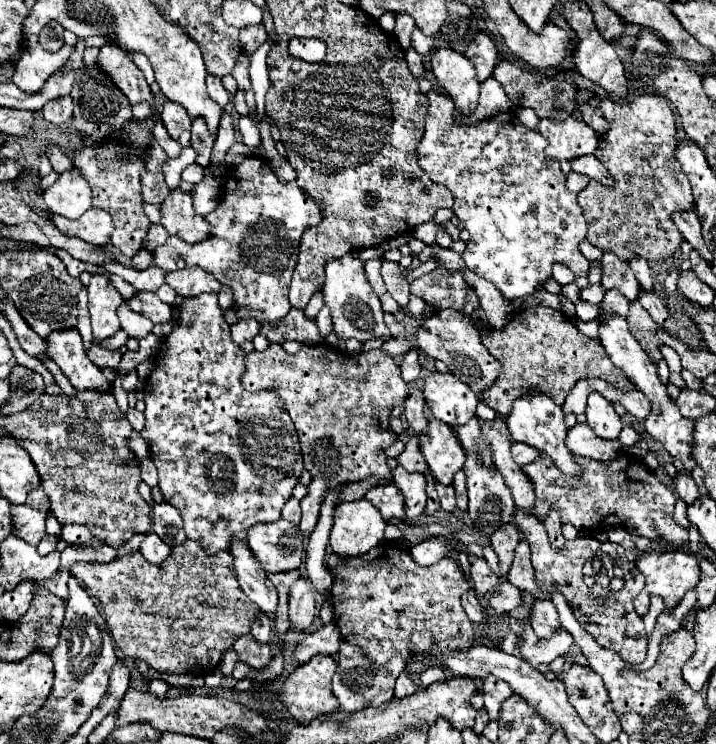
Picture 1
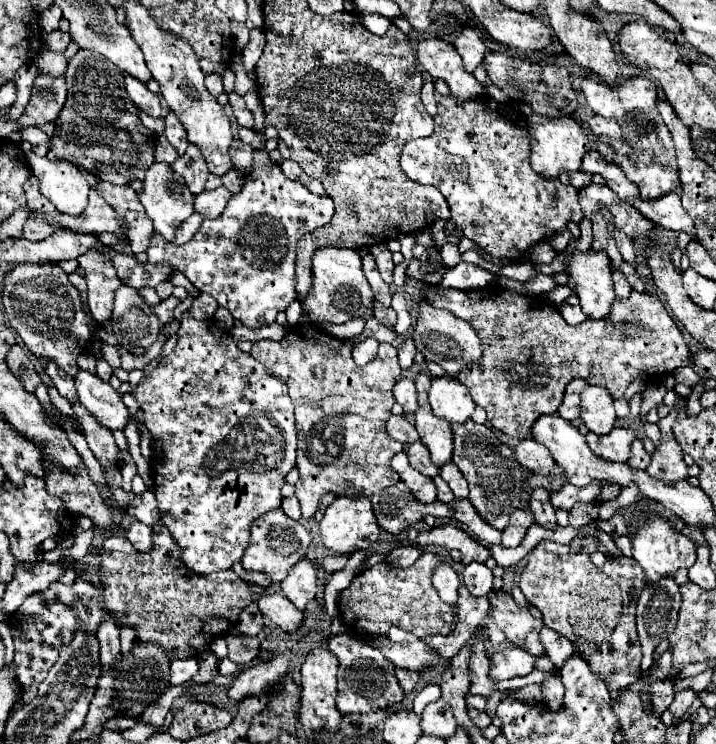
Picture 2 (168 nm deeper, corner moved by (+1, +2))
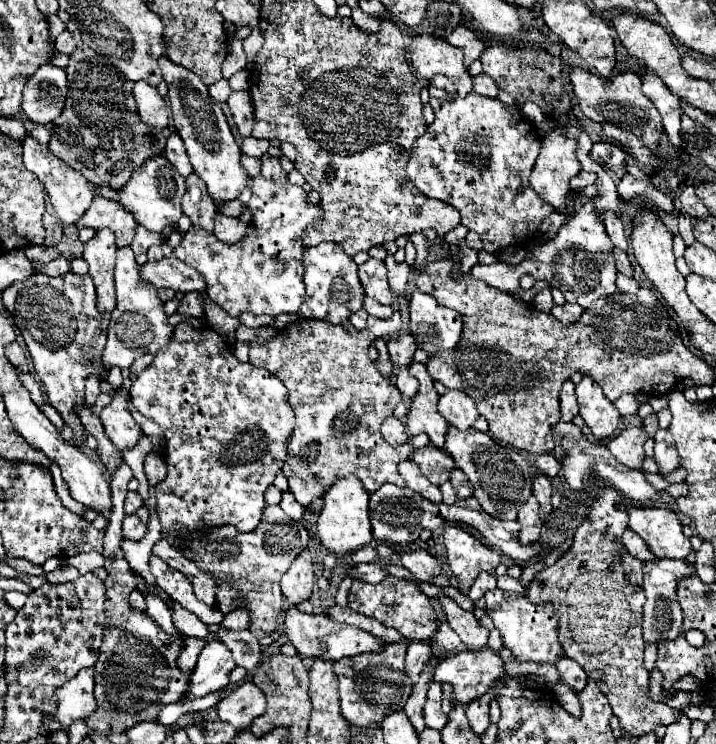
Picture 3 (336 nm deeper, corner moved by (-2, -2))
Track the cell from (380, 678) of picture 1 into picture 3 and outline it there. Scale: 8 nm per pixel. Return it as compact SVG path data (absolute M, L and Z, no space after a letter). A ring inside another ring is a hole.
M386 644L380 654L362 654L346 656L334 664L334 670L340 680L340 708L342 716L354 726L370 726L382 722L390 712L404 708L412 684L402 676L404 666L404 644Z

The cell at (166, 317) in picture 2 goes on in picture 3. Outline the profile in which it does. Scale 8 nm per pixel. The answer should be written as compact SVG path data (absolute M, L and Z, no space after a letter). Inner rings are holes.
M200 292L184 294L184 298L180 300L176 312L182 314L182 316L192 316L192 318L196 316L196 318L200 318L204 314L204 308L202 308L202 302L200 302Z

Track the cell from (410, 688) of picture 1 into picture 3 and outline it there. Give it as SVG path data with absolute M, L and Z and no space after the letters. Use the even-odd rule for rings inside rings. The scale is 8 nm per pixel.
M410 642L406 652L406 676L410 676L412 684L418 680L424 664L430 658L430 642Z

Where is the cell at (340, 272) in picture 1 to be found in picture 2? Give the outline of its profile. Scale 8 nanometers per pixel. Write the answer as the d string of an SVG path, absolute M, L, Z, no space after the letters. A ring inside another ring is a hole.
M317 248L311 262L313 286L309 294L301 300L303 312L311 318L311 322L331 322L343 324L351 318L367 320L371 314L373 292L361 272L361 256L357 250L349 248Z

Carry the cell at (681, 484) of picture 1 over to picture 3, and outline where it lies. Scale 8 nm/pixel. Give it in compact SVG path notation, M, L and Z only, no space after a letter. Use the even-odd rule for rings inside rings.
M658 430L654 436L654 460L658 462L658 472L664 474L672 474L674 470L680 468L680 460L678 460L678 450L674 448L674 440L672 434L668 430Z

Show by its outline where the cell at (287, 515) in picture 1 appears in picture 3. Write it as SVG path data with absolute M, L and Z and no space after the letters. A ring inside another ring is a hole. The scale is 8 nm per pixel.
M284 492L282 502L280 502L280 508L282 508L290 518L294 518L294 520L300 520L302 514L306 512L306 508L304 508L302 504L298 504L290 492Z

